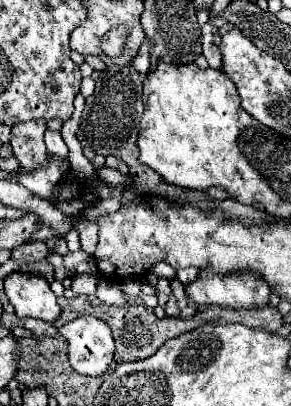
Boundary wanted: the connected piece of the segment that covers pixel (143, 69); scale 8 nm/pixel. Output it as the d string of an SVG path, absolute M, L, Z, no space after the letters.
M145 40L139 54L133 58L133 68L137 68L141 74L149 72L149 52L151 52L151 44L149 44L149 40Z

